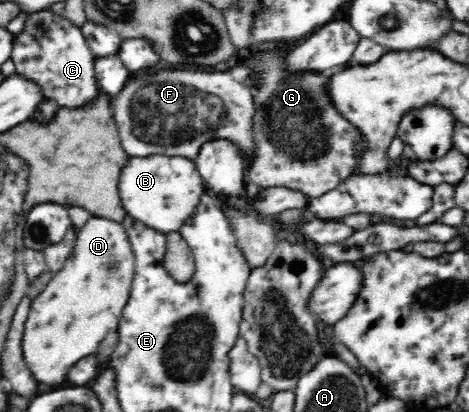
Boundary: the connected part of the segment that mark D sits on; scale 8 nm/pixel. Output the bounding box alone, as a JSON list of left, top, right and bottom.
[21,216,136,390]

